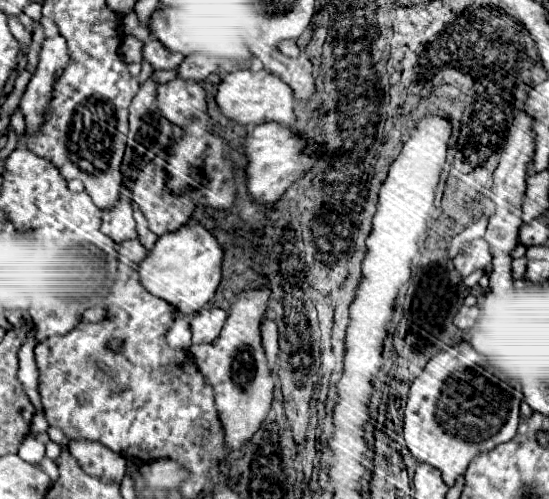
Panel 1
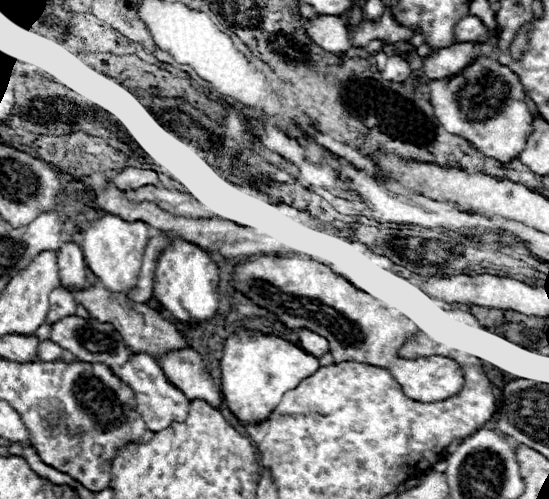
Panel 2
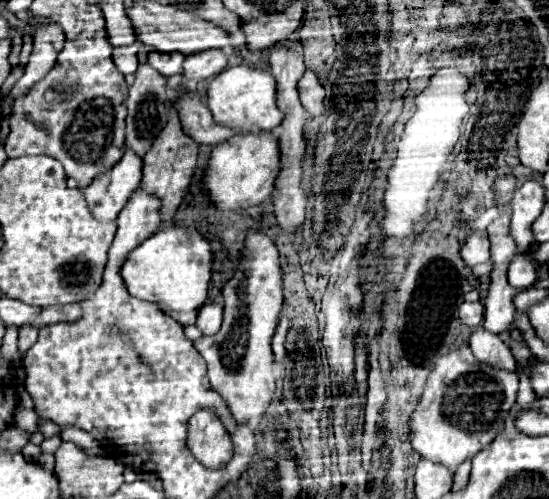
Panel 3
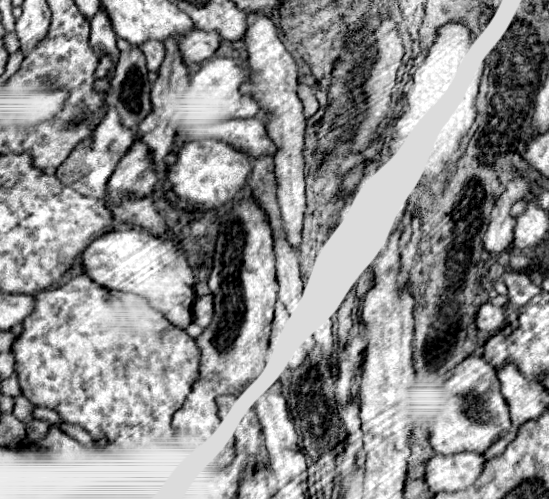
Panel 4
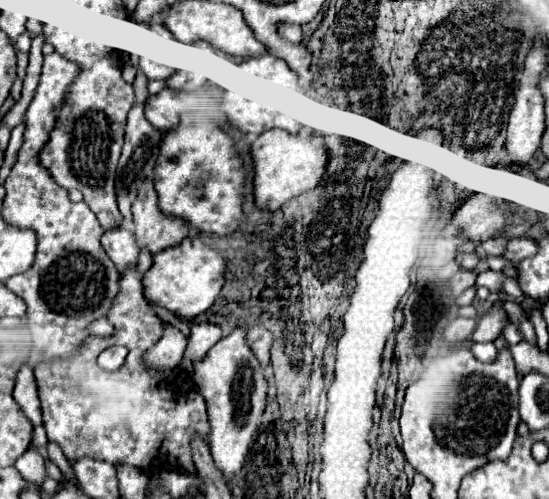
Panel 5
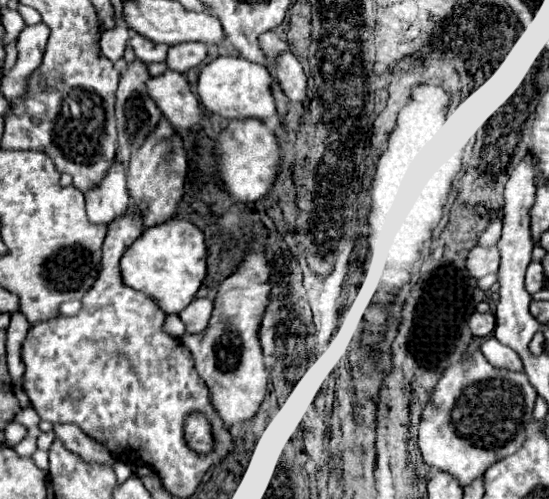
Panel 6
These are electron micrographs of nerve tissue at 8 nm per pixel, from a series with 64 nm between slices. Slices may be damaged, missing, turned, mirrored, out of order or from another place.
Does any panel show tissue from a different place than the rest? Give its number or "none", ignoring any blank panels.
none

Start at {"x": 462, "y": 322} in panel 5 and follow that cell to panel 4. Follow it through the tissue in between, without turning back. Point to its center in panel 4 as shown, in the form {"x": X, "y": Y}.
{"x": 489, "y": 318}

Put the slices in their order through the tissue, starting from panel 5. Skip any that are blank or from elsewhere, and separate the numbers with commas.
5, 1, 6, 3, 2, 4

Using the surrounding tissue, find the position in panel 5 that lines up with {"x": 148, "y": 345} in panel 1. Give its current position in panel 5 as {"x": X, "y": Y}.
{"x": 144, "y": 356}

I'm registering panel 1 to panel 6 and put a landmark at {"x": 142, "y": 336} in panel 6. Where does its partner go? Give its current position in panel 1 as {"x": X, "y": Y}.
{"x": 153, "y": 343}

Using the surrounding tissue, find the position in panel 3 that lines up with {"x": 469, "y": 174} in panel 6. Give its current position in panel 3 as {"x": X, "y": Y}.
{"x": 457, "y": 166}

